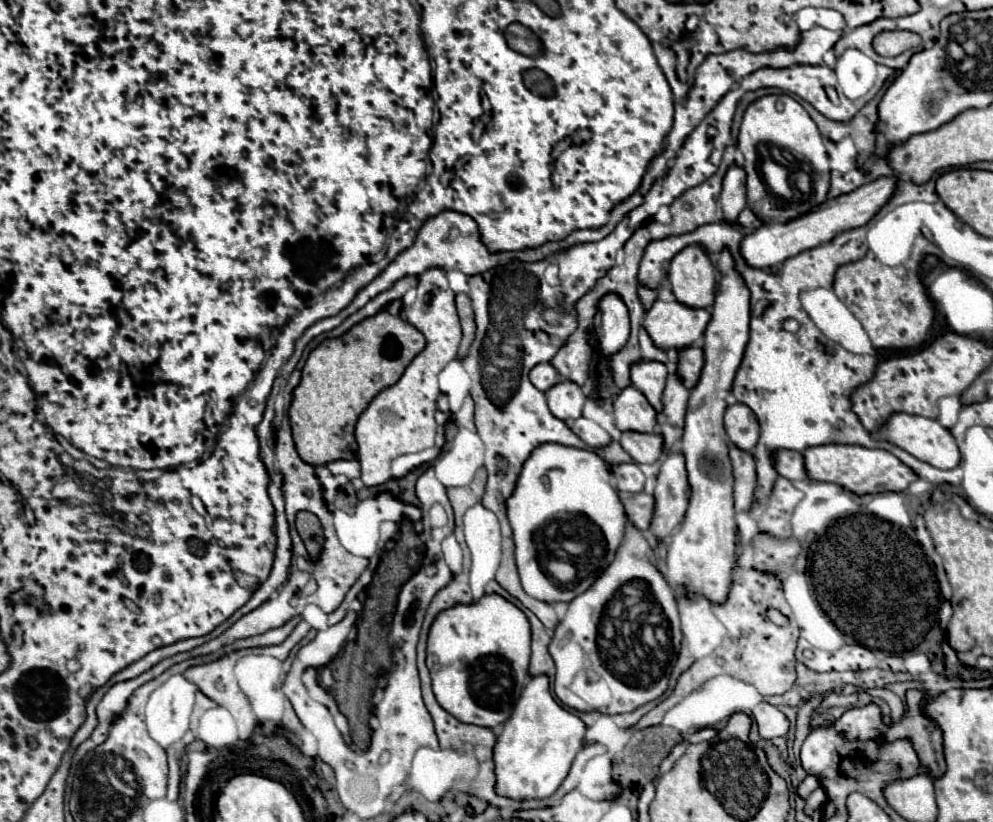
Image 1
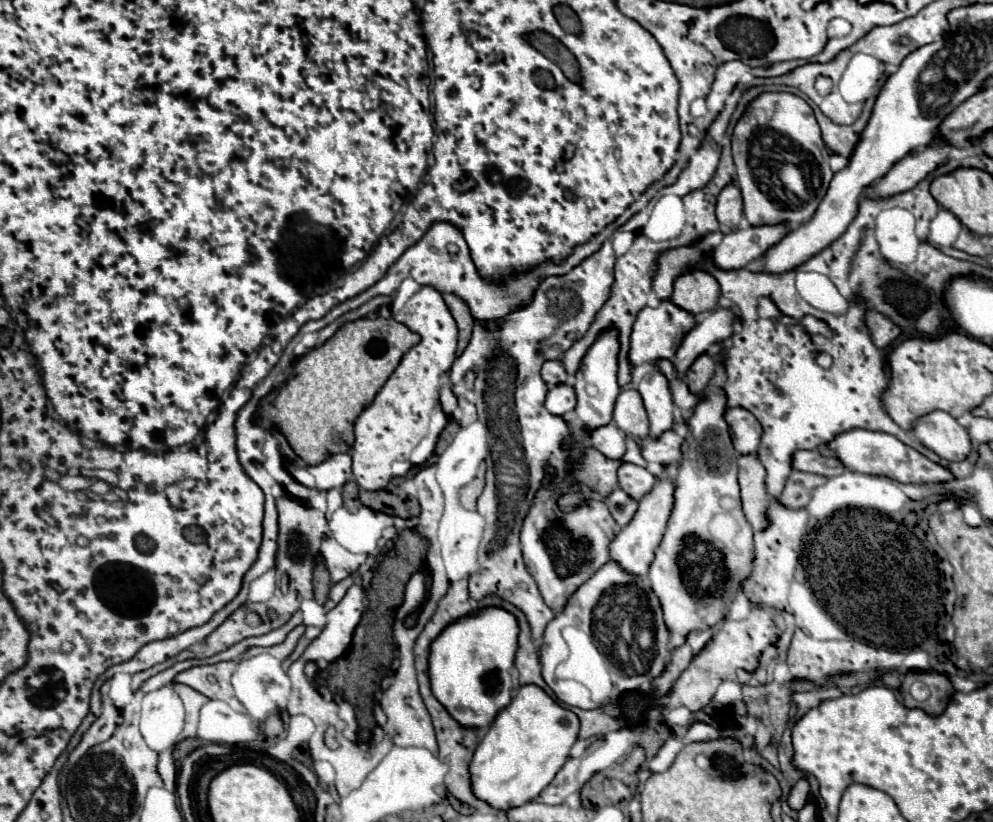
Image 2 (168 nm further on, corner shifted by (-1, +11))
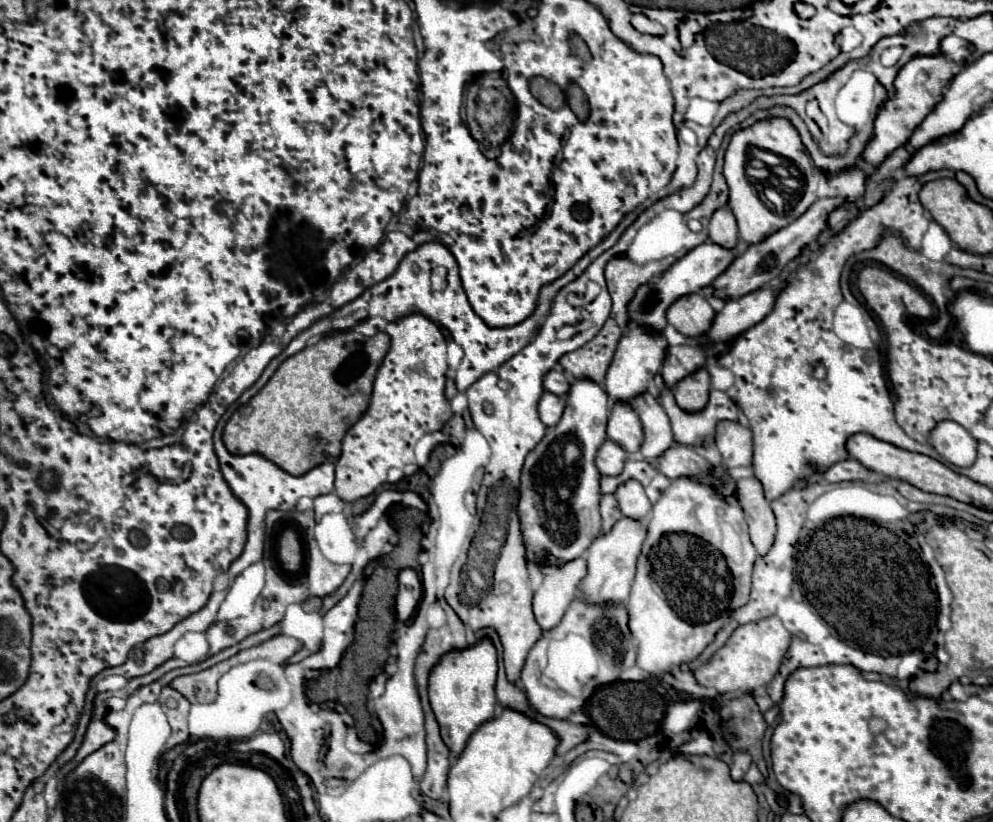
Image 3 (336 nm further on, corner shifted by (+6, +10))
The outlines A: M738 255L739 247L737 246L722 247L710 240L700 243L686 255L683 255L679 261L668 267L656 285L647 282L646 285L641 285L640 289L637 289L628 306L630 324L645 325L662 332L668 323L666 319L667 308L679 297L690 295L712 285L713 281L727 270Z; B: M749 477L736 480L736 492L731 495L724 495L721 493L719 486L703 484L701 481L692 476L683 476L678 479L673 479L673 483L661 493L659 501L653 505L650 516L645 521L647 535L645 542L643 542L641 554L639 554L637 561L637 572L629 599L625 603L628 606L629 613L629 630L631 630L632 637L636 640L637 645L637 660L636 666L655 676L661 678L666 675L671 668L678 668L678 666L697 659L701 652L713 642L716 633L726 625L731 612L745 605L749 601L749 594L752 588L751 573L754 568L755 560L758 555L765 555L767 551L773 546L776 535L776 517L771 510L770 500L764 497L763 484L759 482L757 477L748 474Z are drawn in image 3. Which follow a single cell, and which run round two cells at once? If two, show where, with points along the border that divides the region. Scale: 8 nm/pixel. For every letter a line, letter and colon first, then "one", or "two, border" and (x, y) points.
A: one
B: two, border (735, 493), (740, 508), (743, 511), (750, 541), (758, 554)

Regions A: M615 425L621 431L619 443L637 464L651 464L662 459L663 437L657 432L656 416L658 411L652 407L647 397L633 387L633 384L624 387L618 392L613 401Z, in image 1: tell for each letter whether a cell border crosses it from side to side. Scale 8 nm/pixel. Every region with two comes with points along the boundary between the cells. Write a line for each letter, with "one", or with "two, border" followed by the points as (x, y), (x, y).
A: two, border (656, 431), (639, 432), (636, 430), (623, 430), (621, 432)

